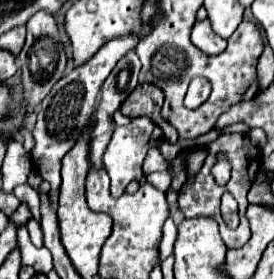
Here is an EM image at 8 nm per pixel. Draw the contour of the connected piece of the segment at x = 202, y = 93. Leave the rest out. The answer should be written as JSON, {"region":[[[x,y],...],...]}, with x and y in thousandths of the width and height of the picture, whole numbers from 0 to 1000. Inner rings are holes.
{"region":[[[741,276],[704,283],[690,305],[690,326],[675,341],[675,384],[690,384],[690,391],[726,384],[741,362],[755,362],[763,333],[770,333],[770,297],[755,283],[741,283]]]}

